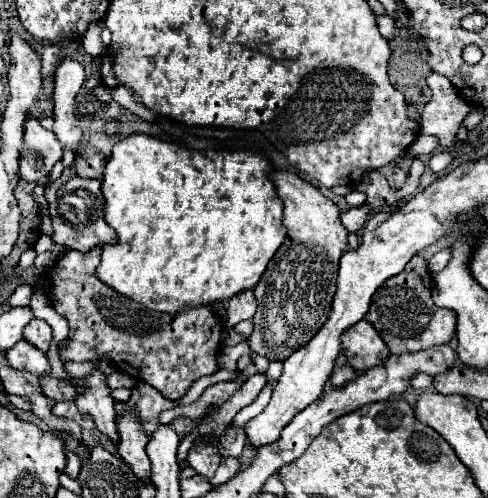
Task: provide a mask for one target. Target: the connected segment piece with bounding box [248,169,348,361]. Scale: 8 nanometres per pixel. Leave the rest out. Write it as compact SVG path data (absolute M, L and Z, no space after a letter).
M274 169L270 179L284 203L288 237L254 289L256 301L260 303L260 325L256 323L248 337L248 345L268 361L284 361L296 349L304 347L328 319L332 297L336 293L338 263L348 251L348 233L340 221L338 207L324 197L318 187L284 169Z

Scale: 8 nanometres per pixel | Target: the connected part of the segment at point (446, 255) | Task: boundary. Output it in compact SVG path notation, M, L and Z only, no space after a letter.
M446 247L446 249L442 249L442 251L438 251L438 253L434 253L434 255L430 257L428 269L430 269L432 273L438 273L438 271L442 271L442 269L446 267L448 259L450 259L450 249Z

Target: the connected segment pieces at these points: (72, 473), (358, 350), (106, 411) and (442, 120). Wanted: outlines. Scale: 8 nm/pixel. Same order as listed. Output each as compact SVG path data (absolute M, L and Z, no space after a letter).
M68 451L66 455L68 455L68 463L66 463L64 473L66 473L68 477L76 479L76 477L78 477L78 473L80 473L80 457L78 457L76 453L72 453L72 451Z
M366 319L346 329L340 341L342 353L356 371L368 371L380 365L390 355L386 343L380 339L376 329Z
M90 373L86 379L86 393L78 395L76 407L82 415L90 415L102 435L106 435L114 445L118 445L116 433L116 413L114 413L114 399L110 397L110 387L104 381L102 373Z
M430 73L426 81L434 95L422 111L420 131L438 137L440 149L448 151L454 147L460 123L472 107L464 103L464 99L456 93L456 89L452 89L452 83L444 75Z

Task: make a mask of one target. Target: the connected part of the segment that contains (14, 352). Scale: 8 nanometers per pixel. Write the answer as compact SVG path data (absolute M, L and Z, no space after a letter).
M24 339L18 341L8 353L6 353L6 361L12 369L18 371L30 371L32 375L48 375L50 373L50 363L44 357L44 353L40 353L40 349L28 345Z

